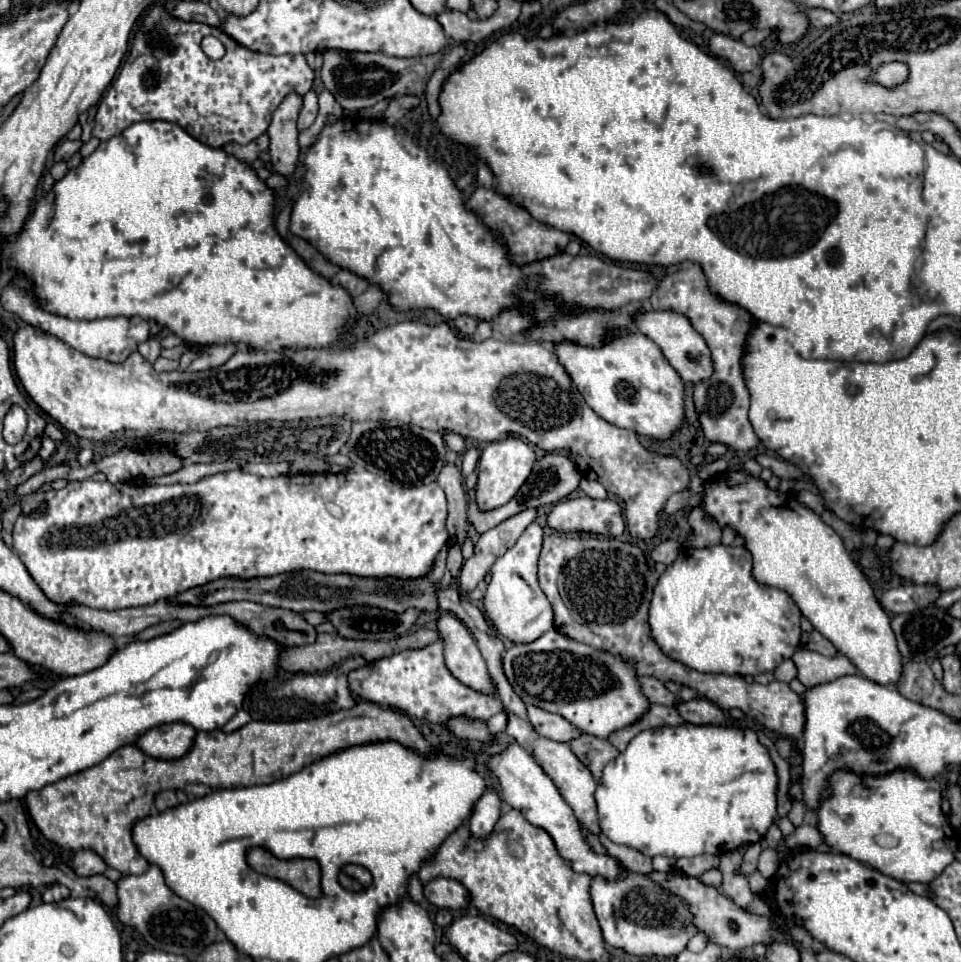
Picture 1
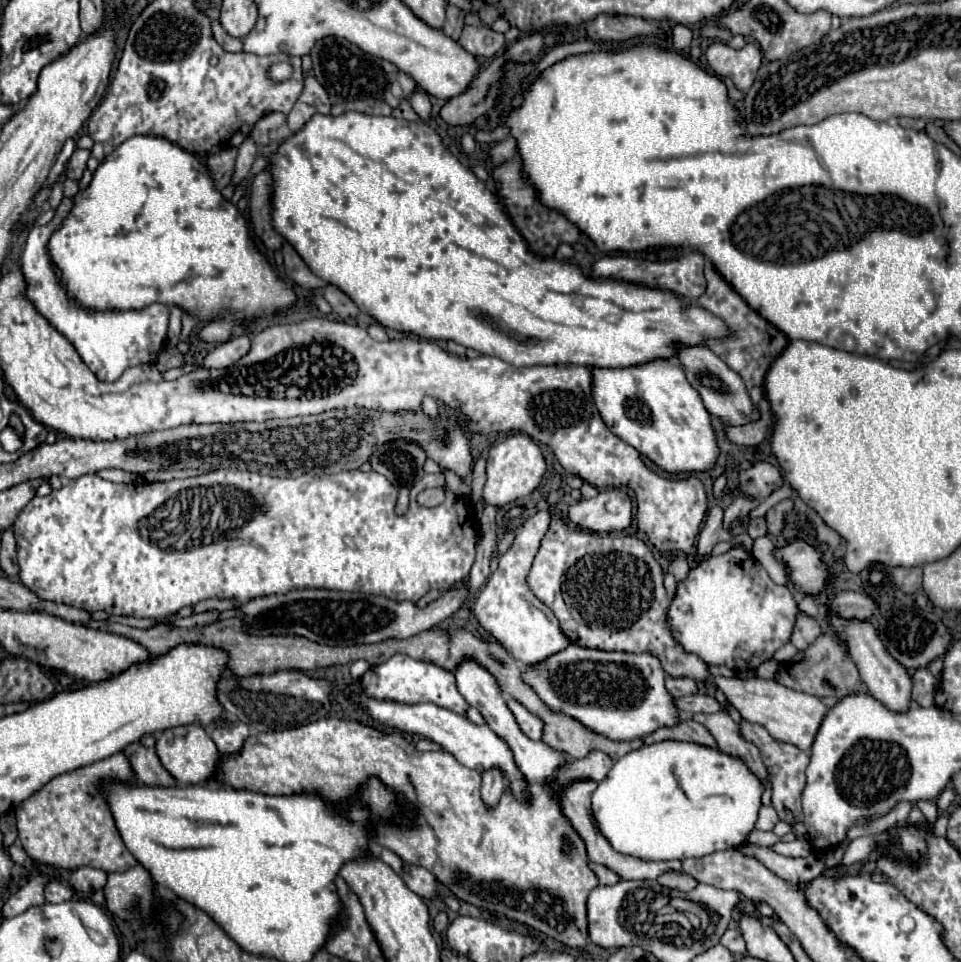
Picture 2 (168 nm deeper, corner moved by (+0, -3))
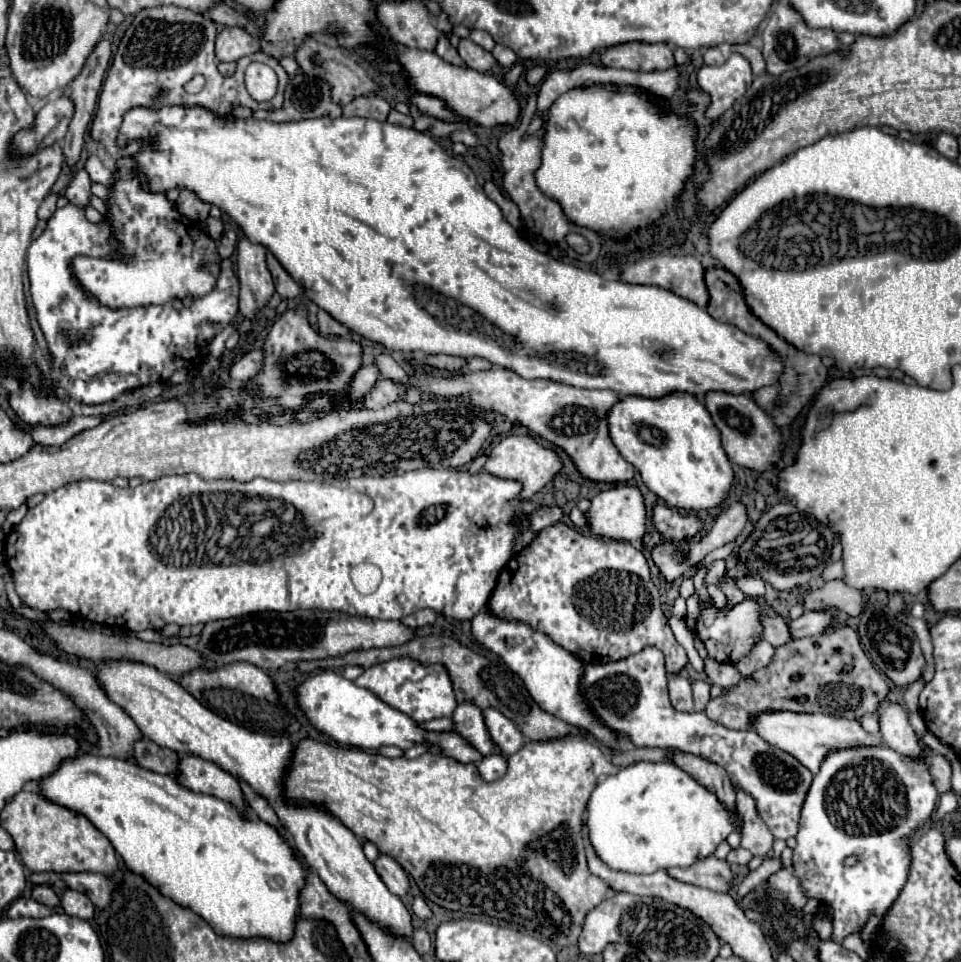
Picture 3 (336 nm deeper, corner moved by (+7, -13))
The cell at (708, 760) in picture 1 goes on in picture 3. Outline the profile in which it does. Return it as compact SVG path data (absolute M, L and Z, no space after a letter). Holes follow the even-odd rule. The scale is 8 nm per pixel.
M633 763L619 773L605 777L593 789L587 803L587 829L597 857L615 871L653 873L669 867L689 867L697 859L713 855L715 847L733 831L733 815L717 803L717 797L701 787L675 763Z

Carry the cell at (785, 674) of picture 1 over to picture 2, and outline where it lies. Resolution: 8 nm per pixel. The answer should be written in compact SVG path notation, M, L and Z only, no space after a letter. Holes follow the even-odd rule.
M772 659L772 661L766 661L764 665L760 665L760 669L756 669L754 675L762 677L762 679L776 679L778 667L780 667L780 663L776 659Z

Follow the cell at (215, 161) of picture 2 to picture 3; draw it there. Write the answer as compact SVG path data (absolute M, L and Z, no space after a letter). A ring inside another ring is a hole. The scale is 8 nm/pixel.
M181 191L175 205L181 211L181 215L185 215L191 221L199 221L199 223L203 223L207 219L209 209L211 209L209 203L201 203L197 199L197 195L193 195L191 191Z

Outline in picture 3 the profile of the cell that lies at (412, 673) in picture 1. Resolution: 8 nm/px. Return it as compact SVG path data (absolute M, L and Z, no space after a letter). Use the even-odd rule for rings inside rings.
M393 657L389 661L369 667L361 677L355 679L355 685L373 691L381 701L409 715L417 723L439 717L451 717L457 707L447 669L443 665L423 665L411 657Z

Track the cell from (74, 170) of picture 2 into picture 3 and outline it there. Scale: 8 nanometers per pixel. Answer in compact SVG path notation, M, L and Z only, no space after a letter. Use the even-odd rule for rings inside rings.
M85 169L77 171L77 173L71 177L71 181L69 181L69 185L67 185L67 191L65 191L65 197L67 197L73 205L77 205L77 207L81 207L81 209L85 209L85 207L89 205L91 181L89 181L89 175L87 175Z

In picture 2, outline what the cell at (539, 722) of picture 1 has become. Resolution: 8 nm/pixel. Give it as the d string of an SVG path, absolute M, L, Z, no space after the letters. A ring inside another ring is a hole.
M506 695L506 703L508 703L508 707L512 709L512 713L514 713L520 729L522 729L528 737L532 737L534 741L538 741L538 739L542 737L542 727L544 727L542 719L540 719L536 713L532 713L530 709L526 709L526 707L524 707L520 701L516 701L514 697L508 697L508 695Z

